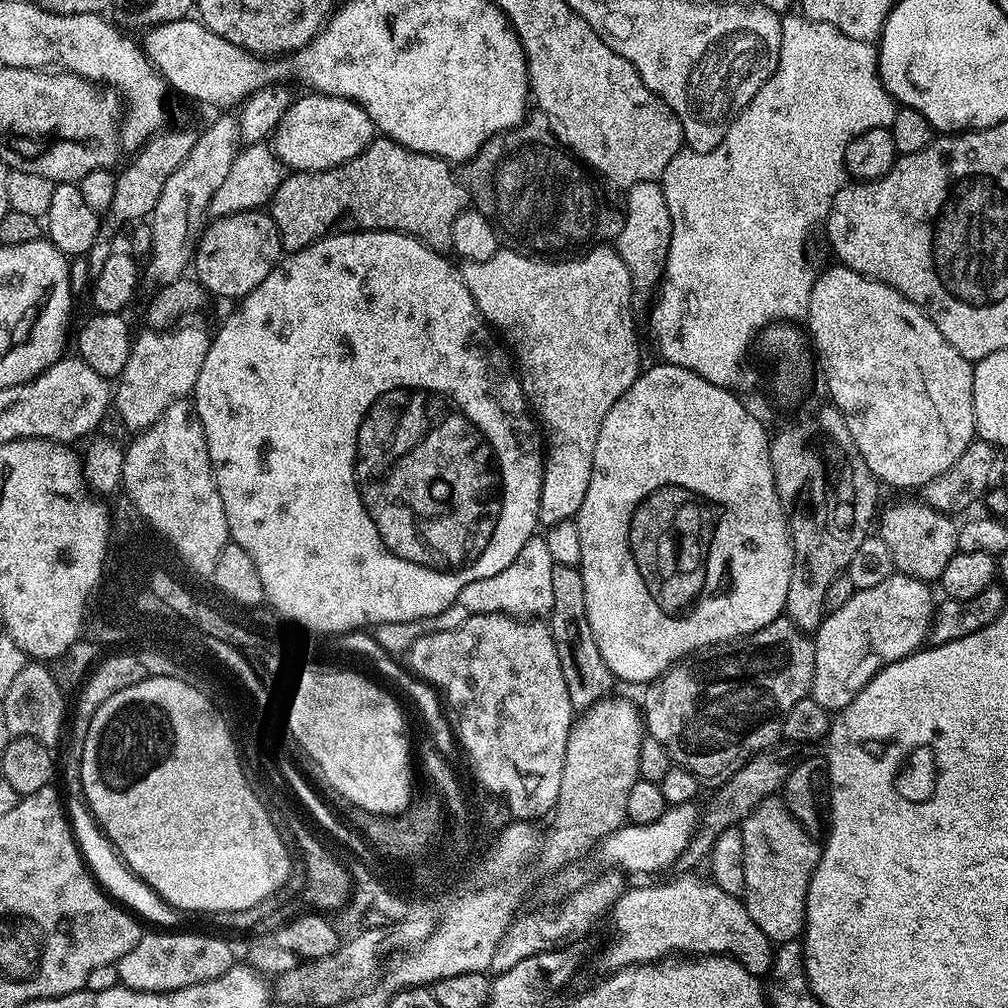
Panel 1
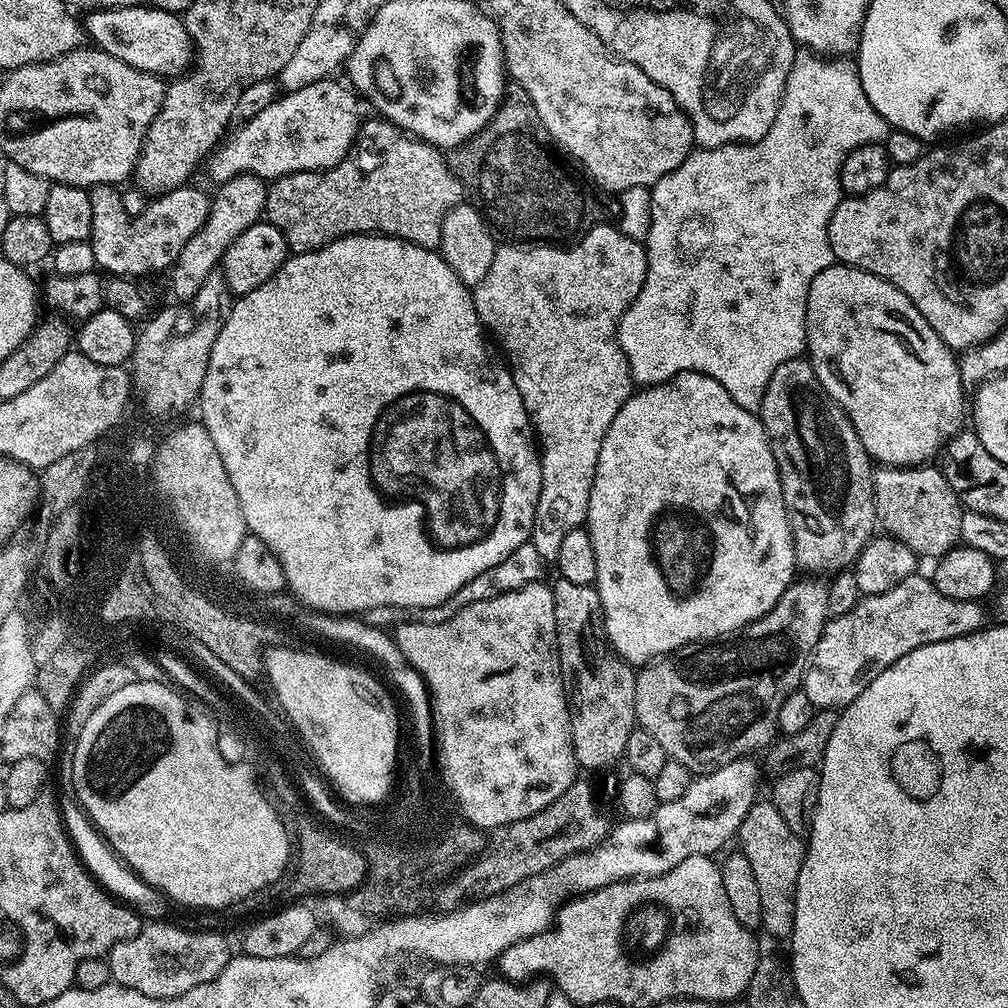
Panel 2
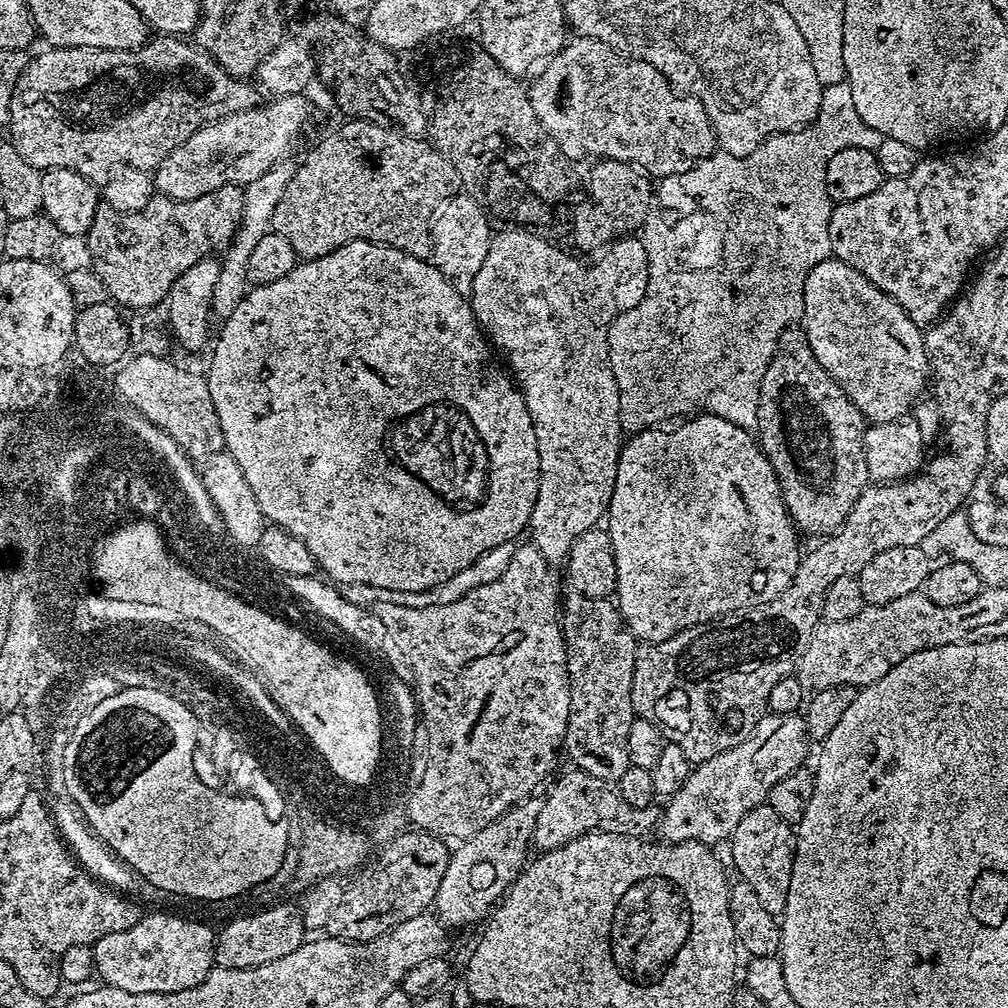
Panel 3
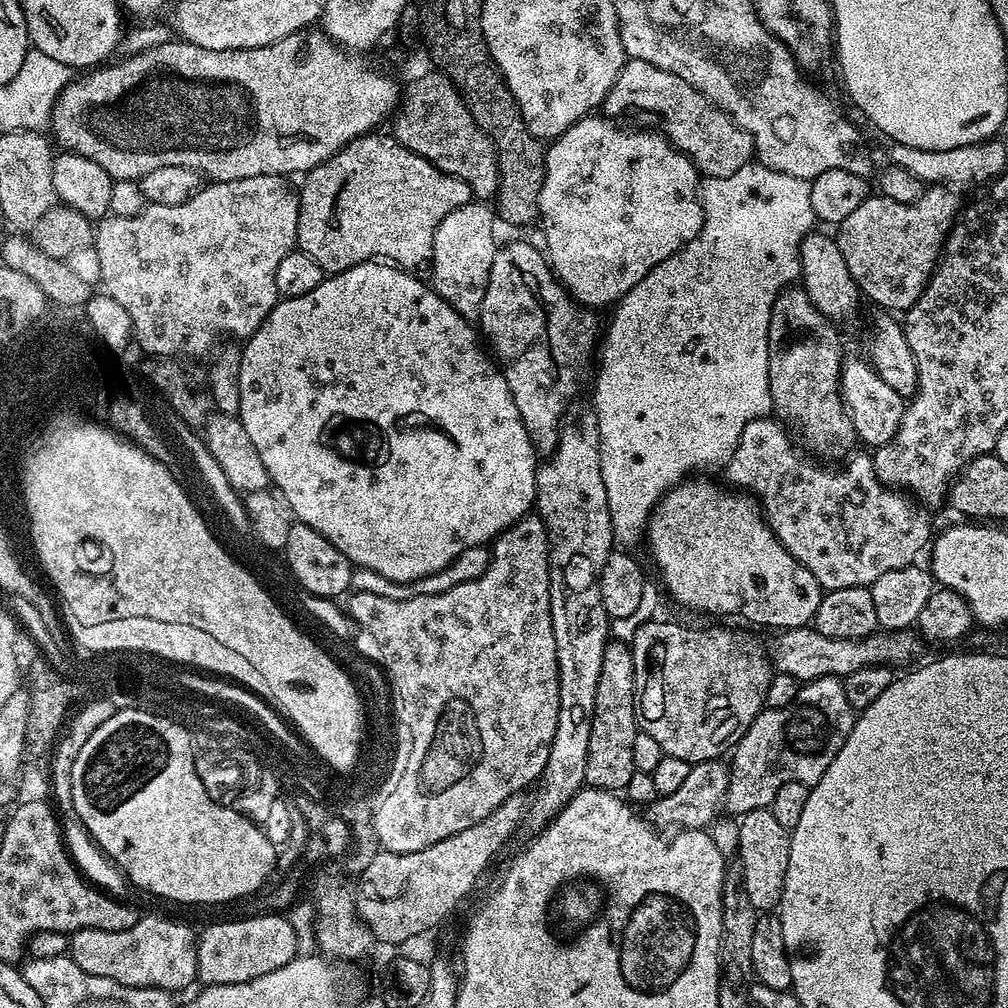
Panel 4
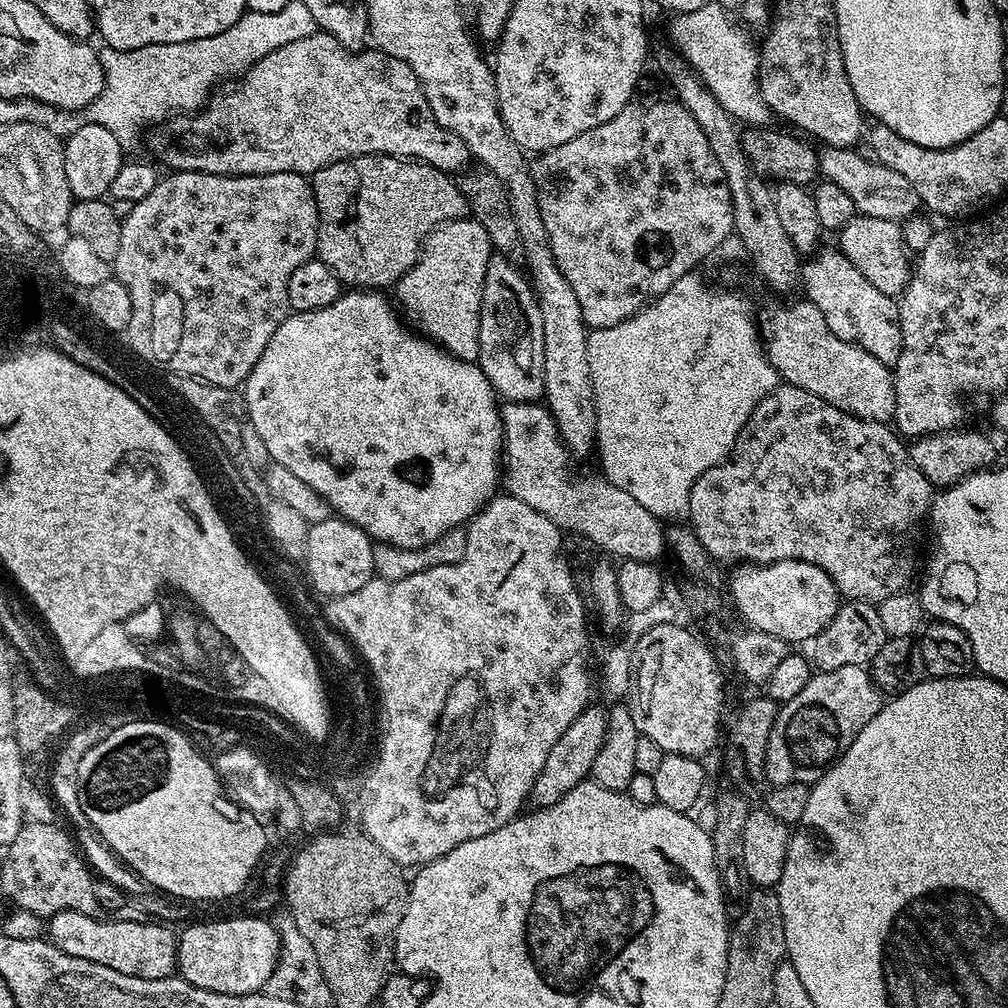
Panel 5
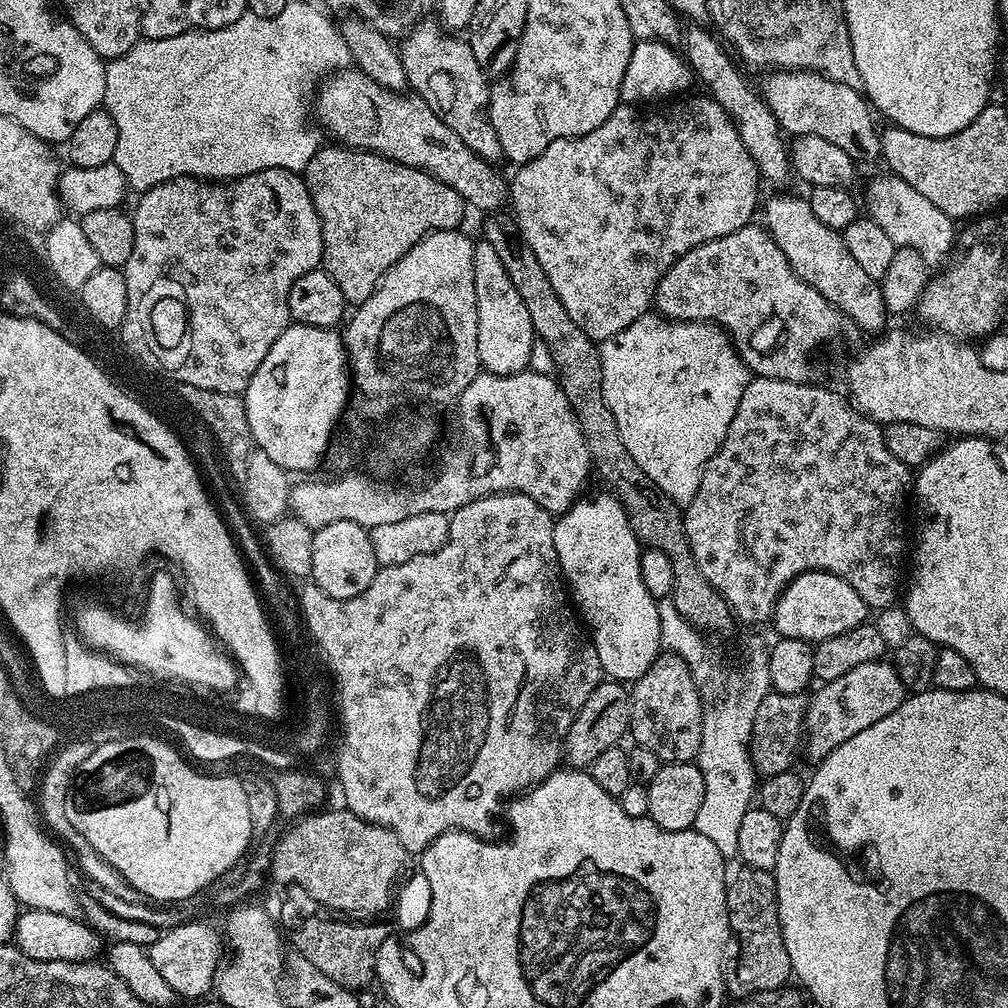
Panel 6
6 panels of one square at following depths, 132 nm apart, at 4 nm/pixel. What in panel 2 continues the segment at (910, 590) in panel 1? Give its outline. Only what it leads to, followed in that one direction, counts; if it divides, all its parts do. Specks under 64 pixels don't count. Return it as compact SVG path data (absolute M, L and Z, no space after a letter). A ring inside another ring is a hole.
M914 574L877 596L863 597L850 614L831 617L824 625L824 633L812 652L812 663L804 672L802 685L813 709L843 709L845 704L858 698L882 670L894 666L902 654L910 654L910 650L923 644L968 636L985 627L986 608L981 601L946 598L927 575L920 575Z

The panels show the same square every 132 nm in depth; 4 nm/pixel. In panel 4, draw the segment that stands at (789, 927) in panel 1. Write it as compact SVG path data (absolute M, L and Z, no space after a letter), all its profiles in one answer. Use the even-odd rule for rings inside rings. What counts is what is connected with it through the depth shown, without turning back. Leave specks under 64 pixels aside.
M768 808L750 810L739 817L740 863L738 869L743 876L743 888L750 902L758 910L772 910L777 907L784 893L786 870L790 858L790 832L779 824L778 818Z

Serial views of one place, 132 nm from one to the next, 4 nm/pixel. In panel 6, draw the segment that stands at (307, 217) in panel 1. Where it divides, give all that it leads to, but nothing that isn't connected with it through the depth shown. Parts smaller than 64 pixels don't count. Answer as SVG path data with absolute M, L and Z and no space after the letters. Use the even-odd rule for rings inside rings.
M321 146L310 158L302 174L304 184L310 190L310 198L318 210L324 239L324 271L338 282L345 301L355 306L366 302L374 294L380 279L396 265L398 258L406 254L429 232L445 232L451 228L459 229L464 220L466 205L458 190L450 190L446 182L434 178L420 168L411 168L394 162L377 152L362 152L343 146Z

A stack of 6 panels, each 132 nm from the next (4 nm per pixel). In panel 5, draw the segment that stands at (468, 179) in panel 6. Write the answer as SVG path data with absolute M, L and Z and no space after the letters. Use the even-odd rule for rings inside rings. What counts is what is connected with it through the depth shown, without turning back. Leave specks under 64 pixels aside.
M317 30L306 38L298 38L294 42L286 42L286 46L278 46L278 50L266 54L261 60L252 61L244 69L242 78L236 78L230 82L230 130L234 130L234 140L230 140L230 164L210 164L209 173L219 176L261 176L262 174L282 174L283 172L311 174L334 162L349 160L355 156L399 156L419 160L443 172L456 174L456 171L470 160L466 142L462 142L462 138L458 138L458 134L446 130L437 122L414 70L410 70L410 66L406 62L388 56L379 50L368 51L348 48L330 33Z

